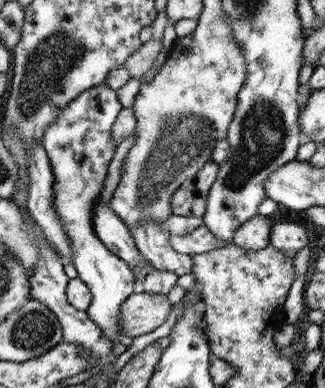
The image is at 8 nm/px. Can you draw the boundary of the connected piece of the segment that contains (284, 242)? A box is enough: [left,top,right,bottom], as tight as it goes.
[268,220,307,259]

